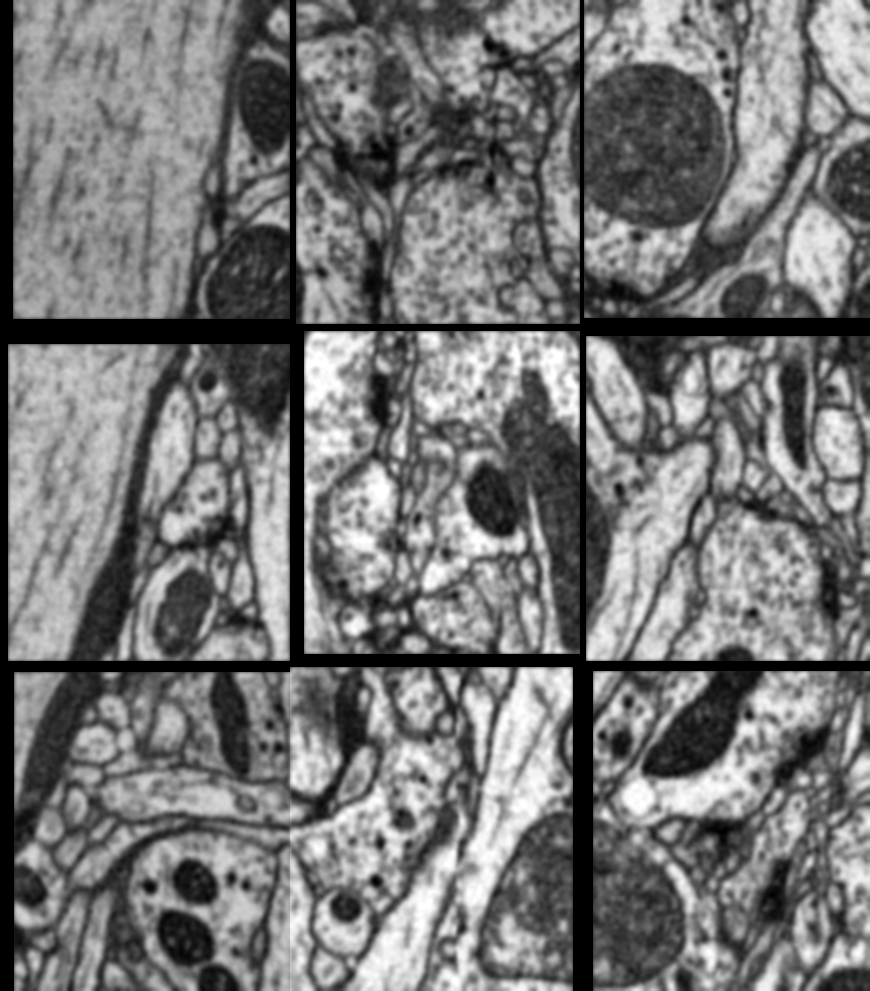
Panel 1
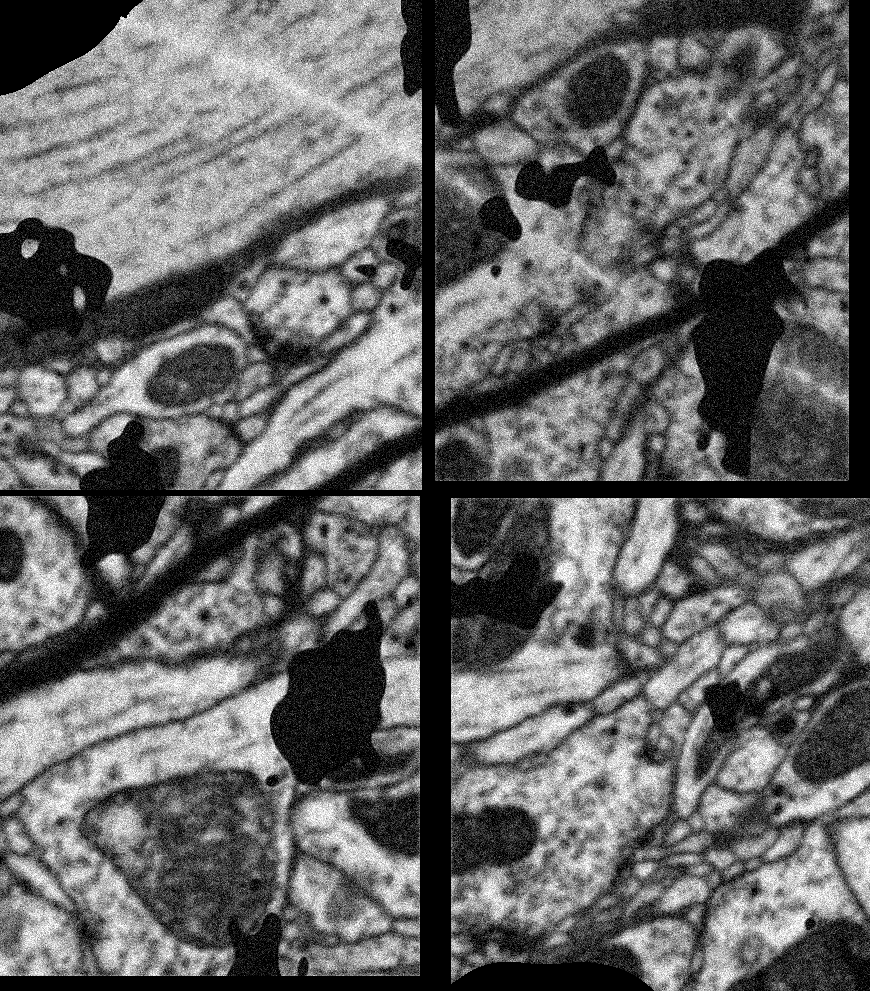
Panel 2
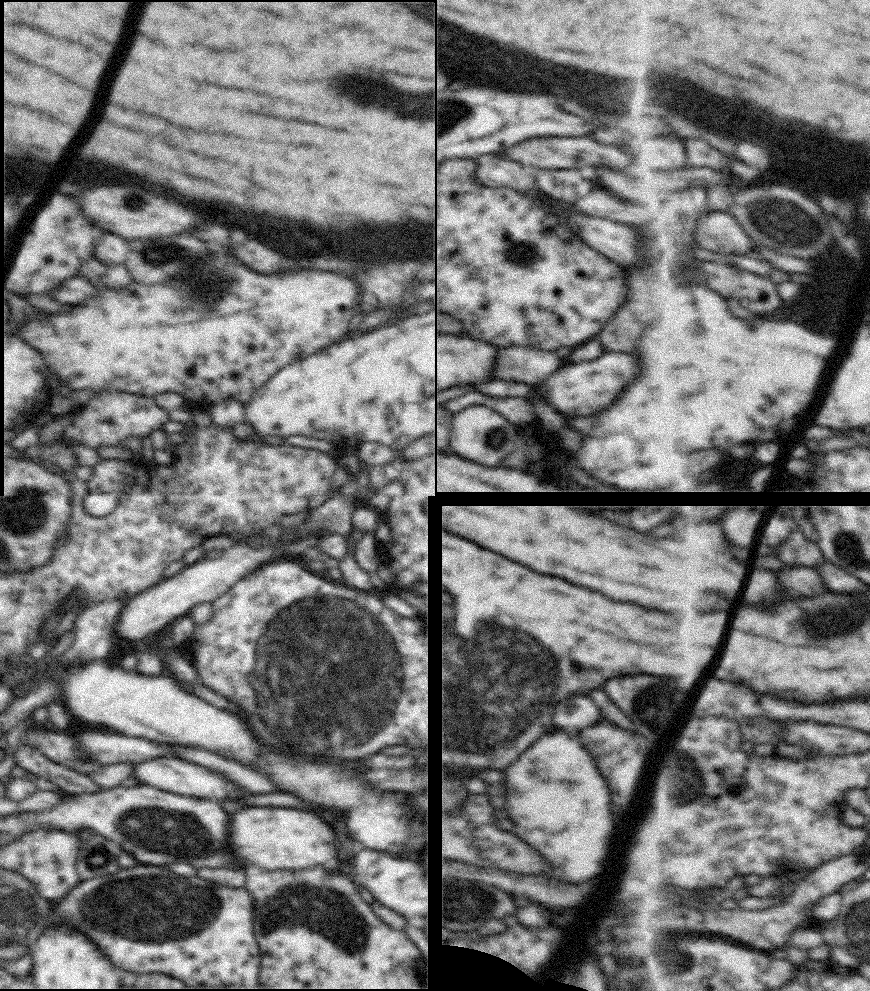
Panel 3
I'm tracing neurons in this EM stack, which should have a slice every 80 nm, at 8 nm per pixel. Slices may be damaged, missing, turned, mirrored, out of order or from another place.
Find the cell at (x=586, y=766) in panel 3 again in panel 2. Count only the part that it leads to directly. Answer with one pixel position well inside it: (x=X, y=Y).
(x=334, y=906)

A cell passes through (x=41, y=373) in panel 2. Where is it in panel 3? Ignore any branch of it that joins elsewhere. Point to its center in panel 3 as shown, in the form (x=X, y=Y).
(x=663, y=155)

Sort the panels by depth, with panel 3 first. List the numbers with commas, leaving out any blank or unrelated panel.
3, 2, 1

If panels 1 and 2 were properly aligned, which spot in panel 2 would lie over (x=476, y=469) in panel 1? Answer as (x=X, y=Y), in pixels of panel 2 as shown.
(x=451, y=458)

